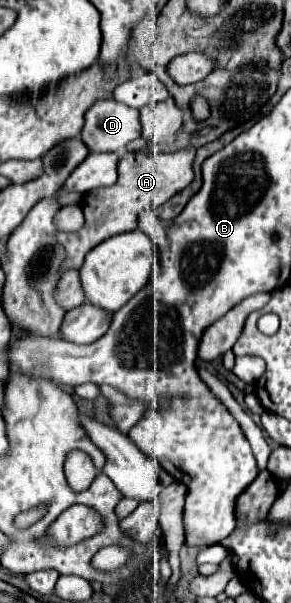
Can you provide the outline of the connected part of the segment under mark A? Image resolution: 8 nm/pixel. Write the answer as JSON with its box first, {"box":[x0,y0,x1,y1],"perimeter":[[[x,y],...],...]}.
{"box":[57,146,195,270],"perimeter":[[[187,146],[177,152],[161,152],[161,154],[149,154],[145,150],[141,152],[125,152],[119,160],[119,180],[113,186],[97,188],[85,194],[83,198],[83,212],[85,212],[85,226],[77,232],[59,232],[57,238],[61,244],[65,244],[67,260],[65,270],[69,268],[81,268],[85,254],[101,244],[103,240],[131,232],[139,226],[139,216],[145,208],[157,208],[165,204],[171,196],[179,194],[193,182],[193,160],[195,160],[195,146]]]}

